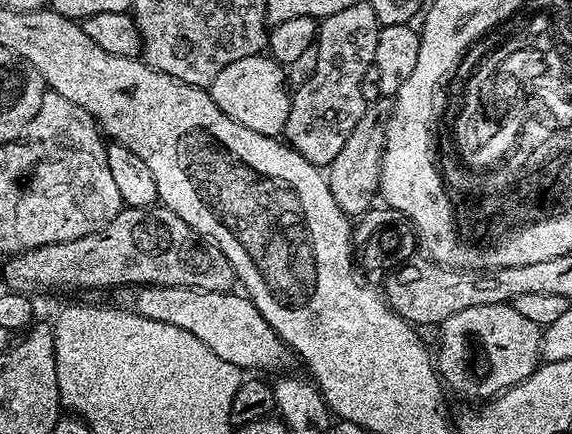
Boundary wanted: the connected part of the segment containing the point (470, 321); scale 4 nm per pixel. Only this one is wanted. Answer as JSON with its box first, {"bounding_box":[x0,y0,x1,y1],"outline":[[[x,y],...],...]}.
{"bounding_box":[435,303,543,402],"outline":[[[492,303],[491,306],[471,306],[468,310],[459,310],[459,314],[451,314],[451,318],[441,323],[439,332],[441,345],[438,346],[437,352],[435,348],[435,367],[442,381],[450,389],[453,387],[459,395],[466,396],[469,402],[484,402],[523,382],[539,367],[539,361],[543,356],[542,325],[531,322],[523,314],[519,314],[519,310],[515,310],[512,303]]]}

